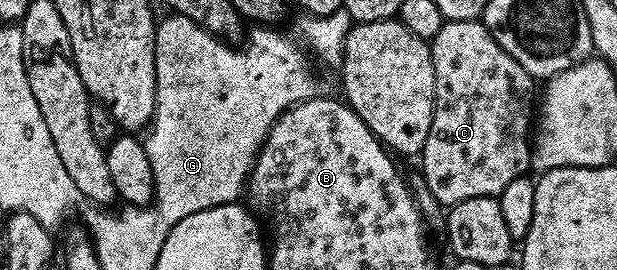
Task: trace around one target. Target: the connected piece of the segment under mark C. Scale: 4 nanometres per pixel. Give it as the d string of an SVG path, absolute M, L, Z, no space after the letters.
M443 20L440 31L429 42L434 72L434 114L428 139L424 143L420 160L420 176L426 180L428 191L438 204L449 207L464 199L498 197L512 179L531 172L532 122L536 117L535 78L531 77L504 47L496 43L481 20Z

